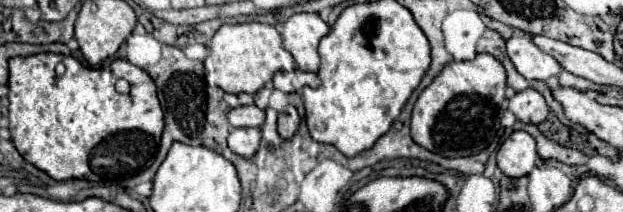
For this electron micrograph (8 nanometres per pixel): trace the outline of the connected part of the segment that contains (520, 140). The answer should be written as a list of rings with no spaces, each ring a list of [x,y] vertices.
[[[524,130],[512,132],[502,142],[496,160],[498,160],[498,168],[510,178],[520,178],[530,174],[538,160],[534,138]]]

